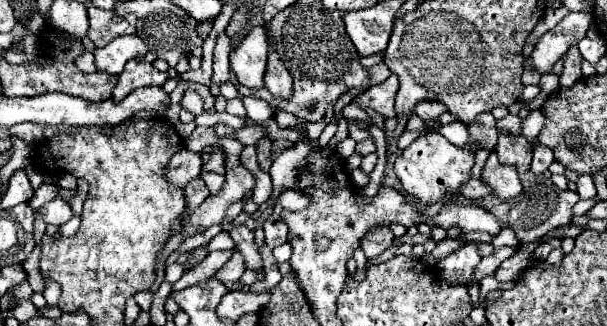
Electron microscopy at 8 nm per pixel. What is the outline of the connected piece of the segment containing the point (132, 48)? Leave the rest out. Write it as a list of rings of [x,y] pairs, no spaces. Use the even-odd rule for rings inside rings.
[[[138,35],[114,37],[106,47],[96,49],[96,67],[110,75],[120,75],[124,65],[136,55],[146,55],[146,43]]]

